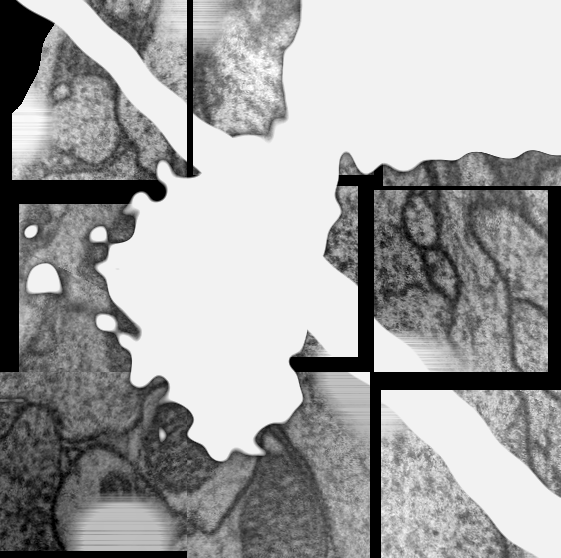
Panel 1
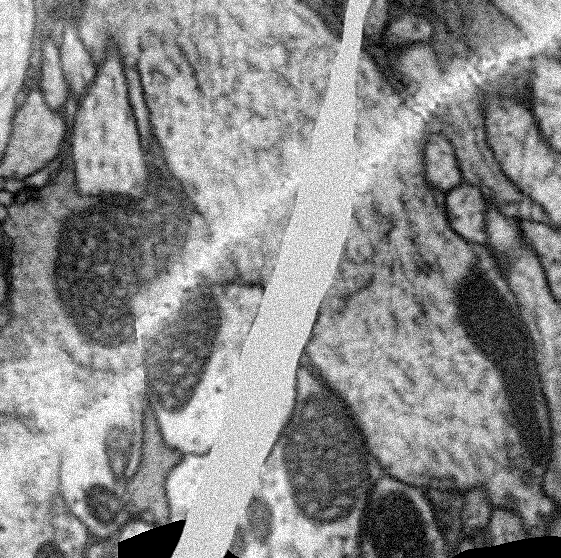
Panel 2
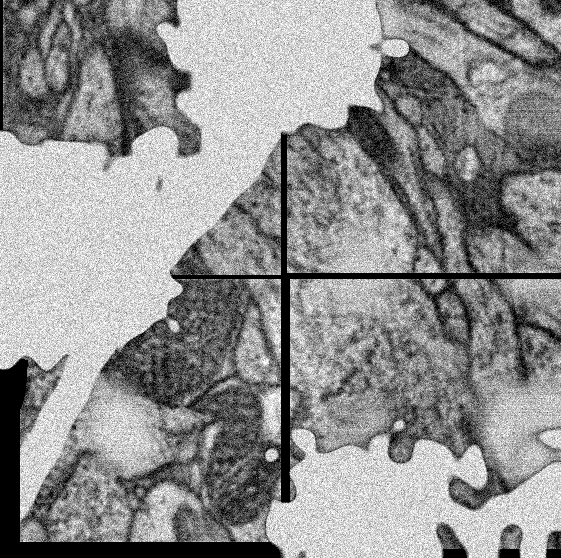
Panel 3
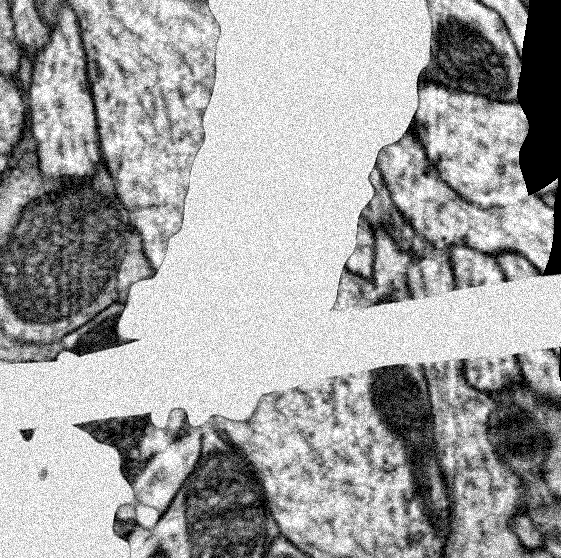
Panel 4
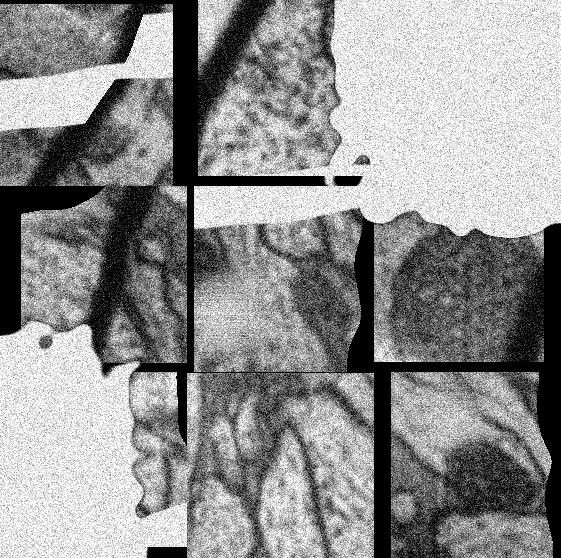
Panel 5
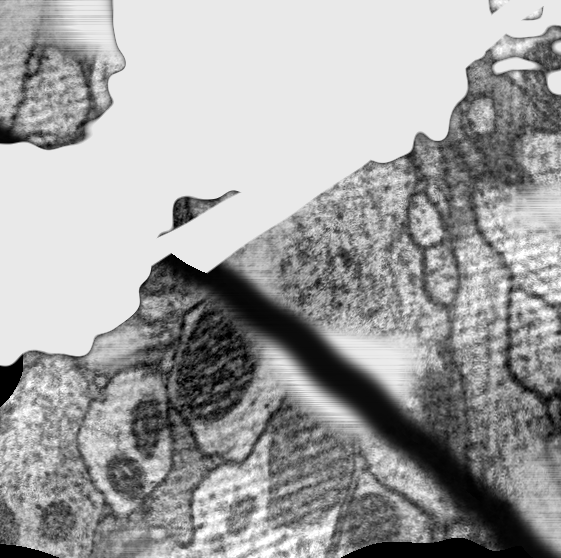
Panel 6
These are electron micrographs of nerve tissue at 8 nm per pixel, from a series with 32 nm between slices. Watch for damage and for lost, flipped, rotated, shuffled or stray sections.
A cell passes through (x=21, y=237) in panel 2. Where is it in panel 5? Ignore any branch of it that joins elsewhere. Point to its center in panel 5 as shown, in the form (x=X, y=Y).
(x=444, y=305)

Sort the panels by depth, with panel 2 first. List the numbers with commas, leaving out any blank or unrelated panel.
2, 4, 5, 6, 3, 1

